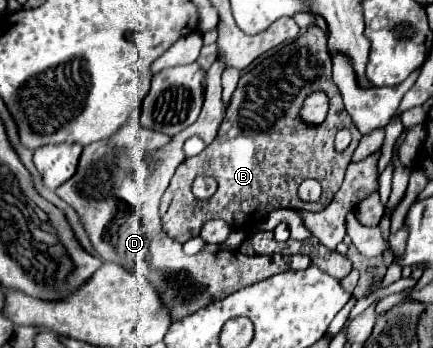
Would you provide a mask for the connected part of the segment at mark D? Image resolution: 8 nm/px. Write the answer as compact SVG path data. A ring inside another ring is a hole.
M219 56L213 66L207 70L207 86L205 86L205 104L199 118L185 128L181 134L175 134L171 142L155 152L147 152L133 162L123 158L121 148L111 146L107 140L89 144L83 148L77 172L61 184L55 192L79 214L93 248L103 260L119 262L123 268L133 270L137 274L147 276L147 280L161 292L161 300L167 308L171 308L173 322L181 320L207 304L221 300L245 286L261 282L273 274L285 270L303 270L309 266L309 258L303 254L285 256L243 256L237 250L217 250L217 252L201 252L197 256L187 256L183 246L169 236L163 234L159 222L159 200L167 190L177 166L185 160L183 142L191 136L199 136L205 144L213 142L217 136L217 128L223 120L223 104L221 104L221 74L225 70L223 58Z

